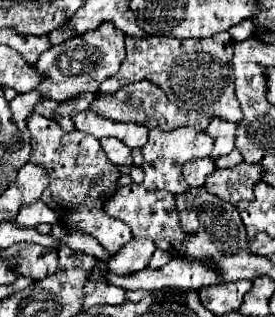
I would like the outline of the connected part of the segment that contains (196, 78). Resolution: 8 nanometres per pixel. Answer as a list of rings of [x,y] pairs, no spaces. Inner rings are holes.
[[[228,33],[208,39],[172,39],[172,37],[126,37],[126,59],[116,75],[100,83],[98,93],[116,93],[128,83],[148,79],[162,87],[172,103],[182,109],[210,113],[232,123],[242,121],[242,109],[234,95],[234,69],[232,69],[232,39]]]

